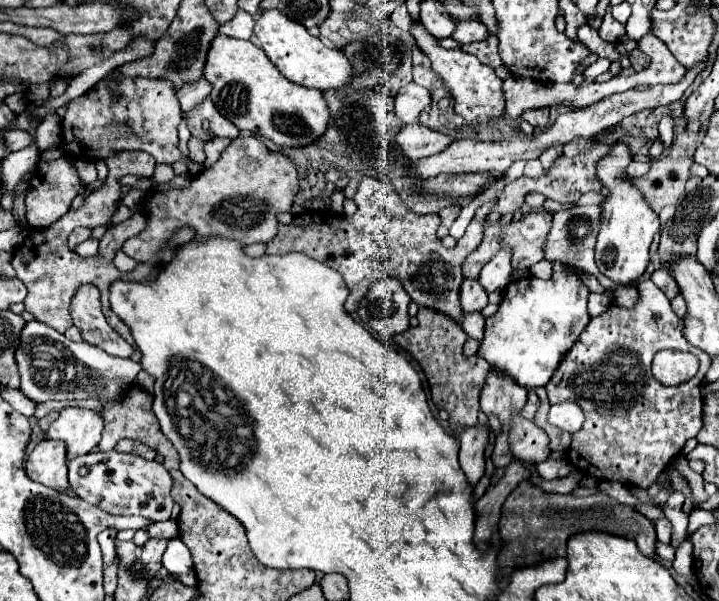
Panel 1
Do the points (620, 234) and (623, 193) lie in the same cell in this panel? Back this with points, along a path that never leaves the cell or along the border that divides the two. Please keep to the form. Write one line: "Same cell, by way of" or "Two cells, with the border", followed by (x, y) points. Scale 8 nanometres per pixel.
Same cell, by way of (629, 204)

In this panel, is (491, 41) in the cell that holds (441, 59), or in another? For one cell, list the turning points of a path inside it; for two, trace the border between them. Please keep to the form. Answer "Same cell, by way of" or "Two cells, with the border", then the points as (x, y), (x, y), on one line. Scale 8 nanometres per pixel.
Two cells, with the border (458, 49), (462, 50), (463, 52), (472, 54), (473, 56), (476, 56), (483, 64), (486, 64), (487, 66), (490, 66), (491, 68), (495, 69)

